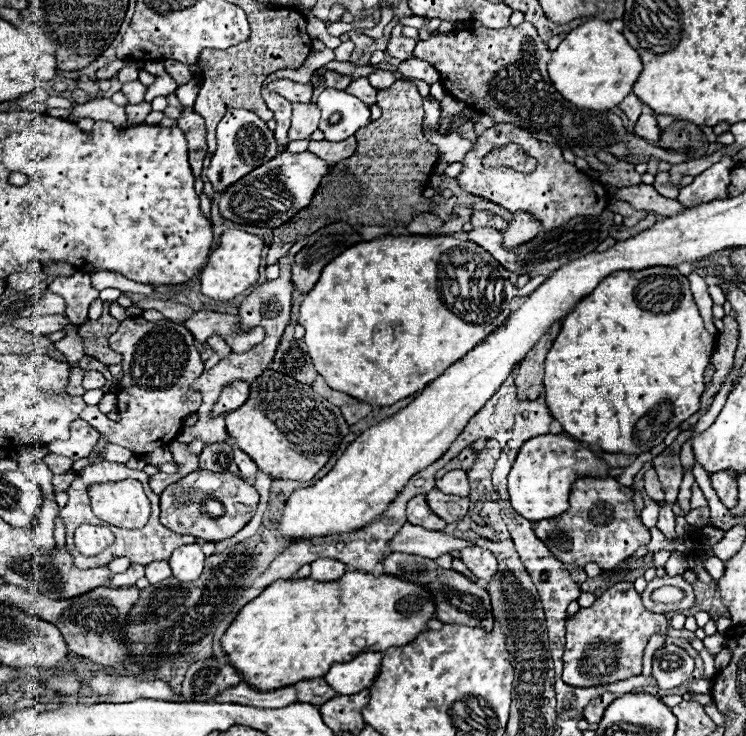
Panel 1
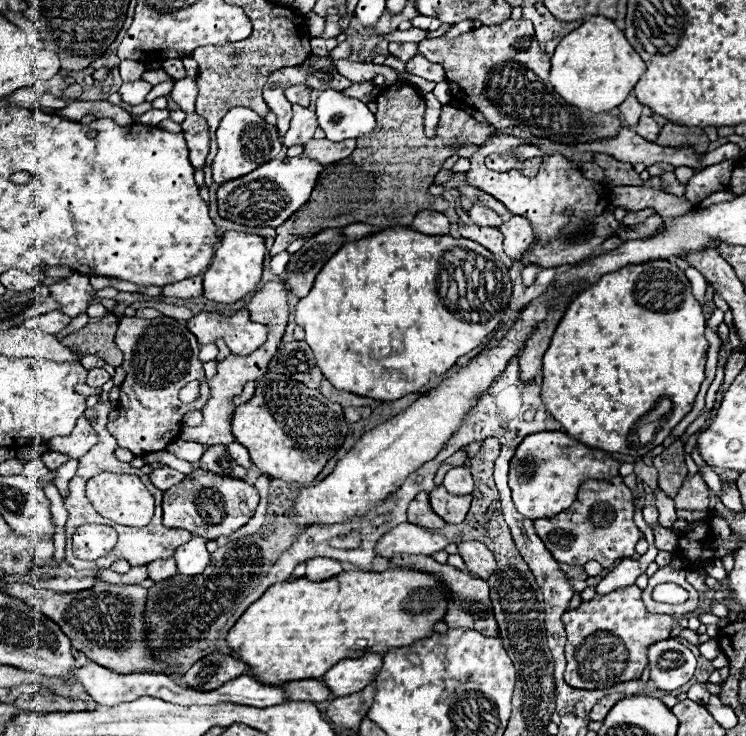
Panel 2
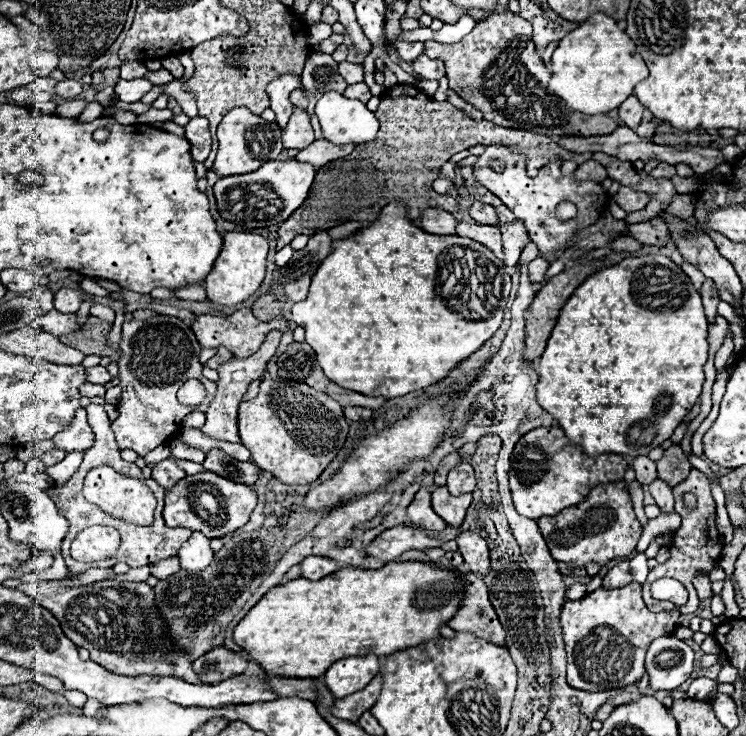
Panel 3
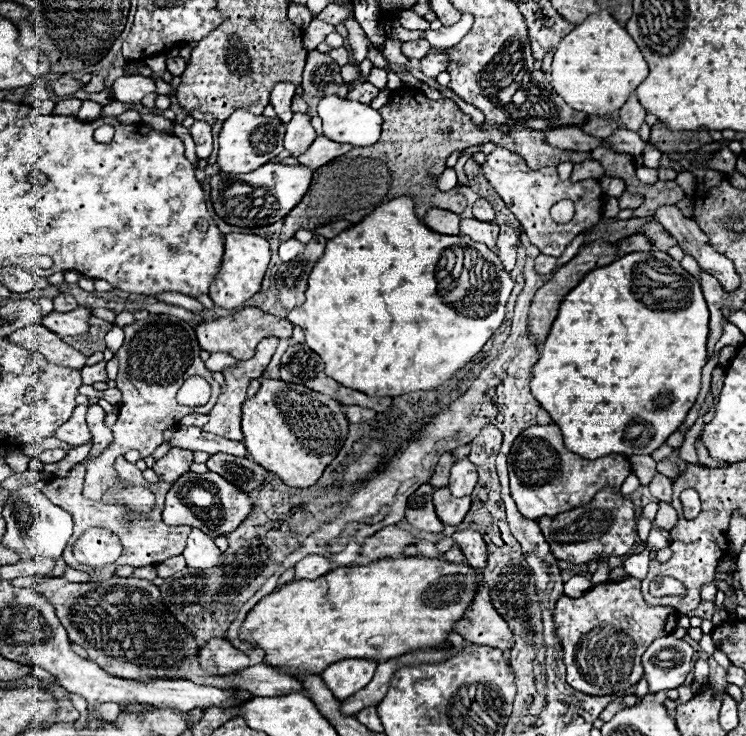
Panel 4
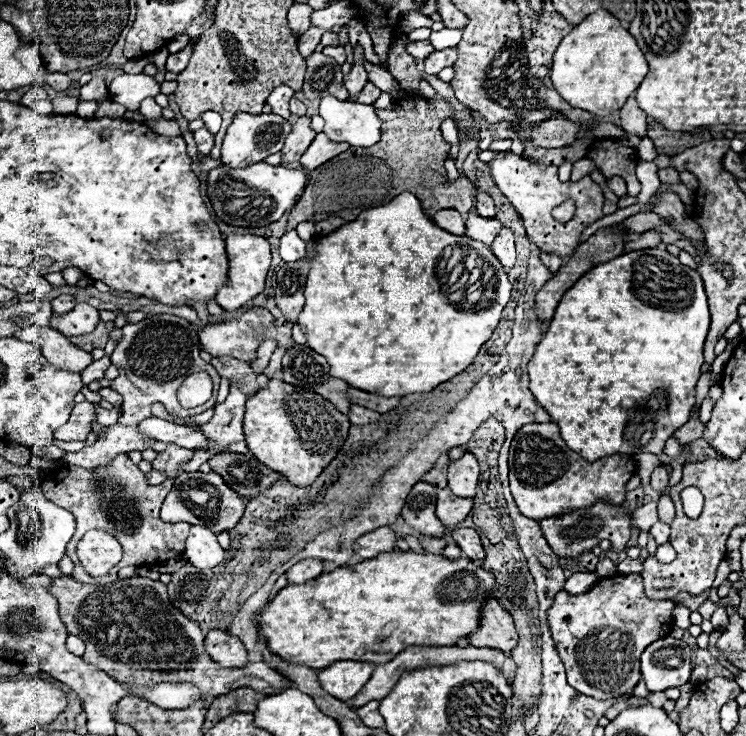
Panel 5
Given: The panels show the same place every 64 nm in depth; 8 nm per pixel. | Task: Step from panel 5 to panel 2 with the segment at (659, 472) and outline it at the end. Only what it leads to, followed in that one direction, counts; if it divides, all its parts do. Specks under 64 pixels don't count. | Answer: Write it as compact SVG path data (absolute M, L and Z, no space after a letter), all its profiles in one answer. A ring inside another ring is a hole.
M656 490L656 506L658 506L658 510L660 510L660 520L658 520L660 526L662 526L662 528L672 528L674 522L678 520L672 498L668 498L662 490Z

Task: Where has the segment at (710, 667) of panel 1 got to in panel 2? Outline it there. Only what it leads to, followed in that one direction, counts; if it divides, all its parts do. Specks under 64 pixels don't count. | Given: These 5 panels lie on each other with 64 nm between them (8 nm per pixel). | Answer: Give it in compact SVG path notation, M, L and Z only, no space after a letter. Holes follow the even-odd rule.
M712 638L712 640L701 644L699 646L699 650L701 654L708 660L716 658L718 654L721 652L718 640L716 638Z

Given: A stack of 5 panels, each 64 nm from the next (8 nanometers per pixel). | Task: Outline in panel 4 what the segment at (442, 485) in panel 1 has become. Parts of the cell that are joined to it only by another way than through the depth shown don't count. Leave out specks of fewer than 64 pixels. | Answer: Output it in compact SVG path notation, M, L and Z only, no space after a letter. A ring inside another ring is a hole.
M468 458L458 460L450 470L450 484L448 484L450 492L462 498L462 496L470 496L474 486L476 486L476 466L470 464Z

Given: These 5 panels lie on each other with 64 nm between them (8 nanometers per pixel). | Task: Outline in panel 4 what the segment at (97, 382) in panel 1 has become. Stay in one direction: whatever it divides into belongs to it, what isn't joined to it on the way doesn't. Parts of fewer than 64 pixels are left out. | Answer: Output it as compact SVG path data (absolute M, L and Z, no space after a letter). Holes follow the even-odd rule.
M100 362L100 364L94 364L94 366L84 366L84 368L82 368L82 380L84 380L84 384L108 382L106 362Z

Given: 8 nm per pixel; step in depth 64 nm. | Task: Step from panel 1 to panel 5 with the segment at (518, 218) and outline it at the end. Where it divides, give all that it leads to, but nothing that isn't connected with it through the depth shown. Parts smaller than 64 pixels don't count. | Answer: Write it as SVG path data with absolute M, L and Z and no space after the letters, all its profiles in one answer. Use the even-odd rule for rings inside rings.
M502 228L490 248L496 254L496 258L502 262L504 268L514 268L516 250L514 250L514 232L510 228Z

